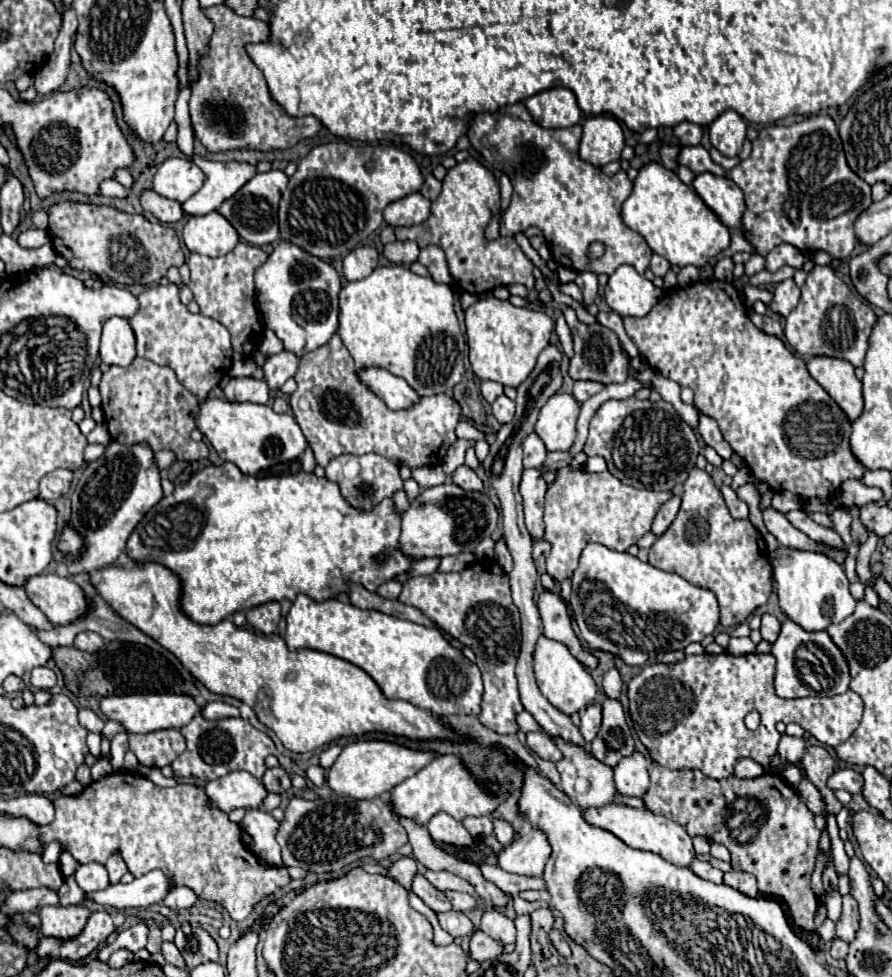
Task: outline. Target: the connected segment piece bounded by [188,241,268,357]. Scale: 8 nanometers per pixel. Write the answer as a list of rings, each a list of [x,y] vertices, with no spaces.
[[[240,241],[230,253],[224,257],[206,257],[192,253],[188,257],[190,267],[190,291],[194,293],[194,301],[200,305],[200,313],[220,321],[232,335],[232,347],[236,353],[250,357],[260,343],[262,337],[262,323],[256,311],[256,297],[254,297],[254,271],[266,261],[266,253],[250,245],[248,241]]]

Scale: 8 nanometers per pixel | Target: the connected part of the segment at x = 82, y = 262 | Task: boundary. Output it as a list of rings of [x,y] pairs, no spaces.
[[[58,203],[50,209],[48,235],[58,255],[78,271],[96,273],[104,283],[148,285],[166,277],[170,267],[184,263],[180,239],[172,227],[154,223],[144,215],[118,213],[112,207],[86,203]]]

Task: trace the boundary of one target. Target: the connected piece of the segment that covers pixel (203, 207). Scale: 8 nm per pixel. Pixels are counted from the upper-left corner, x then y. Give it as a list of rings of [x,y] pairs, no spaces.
[[[196,155],[192,157],[192,161],[204,171],[206,181],[200,191],[196,191],[186,203],[182,203],[182,209],[188,215],[206,215],[210,211],[216,211],[222,201],[230,199],[242,185],[246,185],[256,175],[256,167],[250,163],[220,163]]]

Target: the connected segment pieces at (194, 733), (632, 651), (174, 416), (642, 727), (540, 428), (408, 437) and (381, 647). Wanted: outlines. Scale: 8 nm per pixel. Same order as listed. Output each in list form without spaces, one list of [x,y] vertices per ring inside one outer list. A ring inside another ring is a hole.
[[[202,715],[194,717],[188,725],[184,725],[182,735],[186,737],[186,751],[174,759],[172,769],[174,775],[180,779],[204,779],[212,781],[224,777],[232,771],[250,771],[258,779],[262,779],[266,767],[264,759],[276,751],[272,739],[250,725],[248,719],[242,717],[228,717],[220,721],[210,721]]]
[[[588,543],[572,577],[572,609],[582,639],[590,649],[606,651],[626,665],[644,665],[668,651],[682,651],[694,641],[712,635],[720,623],[714,591],[688,583],[676,573],[666,573],[630,553],[610,551]]]
[[[136,357],[128,367],[112,365],[102,375],[100,393],[102,393],[102,411],[106,415],[106,427],[112,435],[112,439],[116,439],[120,443],[146,441],[154,451],[172,449],[180,461],[198,461],[208,455],[208,447],[204,441],[196,443],[190,439],[190,433],[196,427],[192,413],[198,409],[198,399],[178,383],[178,379],[170,367],[160,367],[142,357]]]
[[[762,653],[750,655],[690,655],[680,663],[662,665],[654,663],[644,667],[632,681],[628,683],[628,699],[630,699],[630,717],[638,739],[648,749],[650,757],[668,769],[700,769],[712,779],[724,779],[734,773],[734,763],[740,757],[750,757],[760,765],[768,765],[770,755],[776,753],[778,737],[776,723],[798,723],[820,743],[838,747],[844,743],[860,725],[862,719],[862,699],[854,691],[846,691],[834,697],[804,697],[804,699],[780,699],[774,693],[774,657]],[[750,711],[760,713],[760,727],[756,731],[748,731],[744,725],[744,717]]]
[[[554,393],[540,409],[536,433],[548,451],[568,451],[576,439],[576,419],[580,403],[570,393]]]
[[[336,333],[326,345],[300,357],[294,379],[298,387],[290,395],[290,407],[320,467],[326,467],[330,459],[342,453],[364,455],[370,451],[394,463],[396,459],[404,459],[402,463],[410,469],[438,465],[446,457],[448,447],[456,441],[454,429],[462,417],[456,399],[430,395],[420,397],[420,401],[408,409],[388,409],[380,397],[360,383],[354,359]]]
[[[304,593],[294,601],[286,623],[284,641],[290,651],[308,647],[346,659],[364,669],[388,699],[404,699],[438,715],[480,713],[484,691],[480,669],[470,663],[462,651],[450,647],[438,629],[422,627],[380,611],[364,611],[338,599],[316,603]]]

